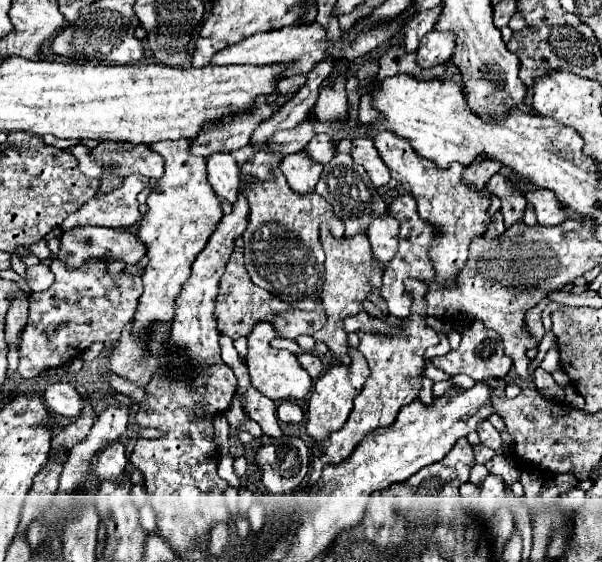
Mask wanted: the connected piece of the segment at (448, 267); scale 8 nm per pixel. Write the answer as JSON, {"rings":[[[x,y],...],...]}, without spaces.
{"rings":[[[376,132],[372,134],[372,140],[386,162],[386,166],[392,172],[392,178],[396,178],[406,192],[410,192],[418,202],[418,214],[422,220],[428,220],[434,224],[440,232],[434,246],[430,248],[430,260],[434,262],[438,284],[452,284],[456,274],[462,270],[462,266],[468,260],[468,244],[474,236],[480,236],[486,232],[488,226],[488,206],[490,206],[490,192],[488,188],[476,190],[470,188],[470,184],[462,182],[464,170],[462,164],[452,164],[450,168],[438,168],[432,160],[426,160],[418,156],[410,144],[410,140],[402,140],[400,136],[394,136],[392,132]]]}

